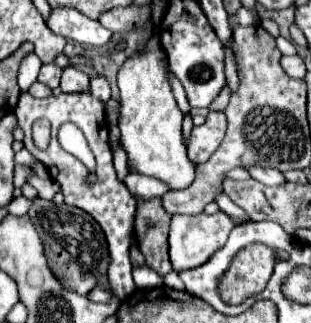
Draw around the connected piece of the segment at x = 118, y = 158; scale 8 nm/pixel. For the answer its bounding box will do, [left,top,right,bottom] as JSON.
[112,145,130,183]

